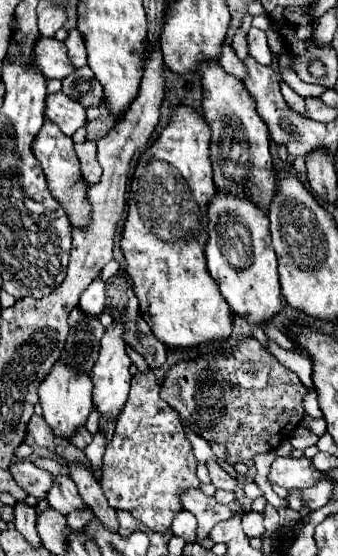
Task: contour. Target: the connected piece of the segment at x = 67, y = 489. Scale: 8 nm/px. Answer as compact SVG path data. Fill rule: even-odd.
M56 475L54 477L54 485L46 493L46 501L52 509L56 509L62 515L84 507L84 501L80 499L78 489L76 489L74 481L70 479L70 475Z

